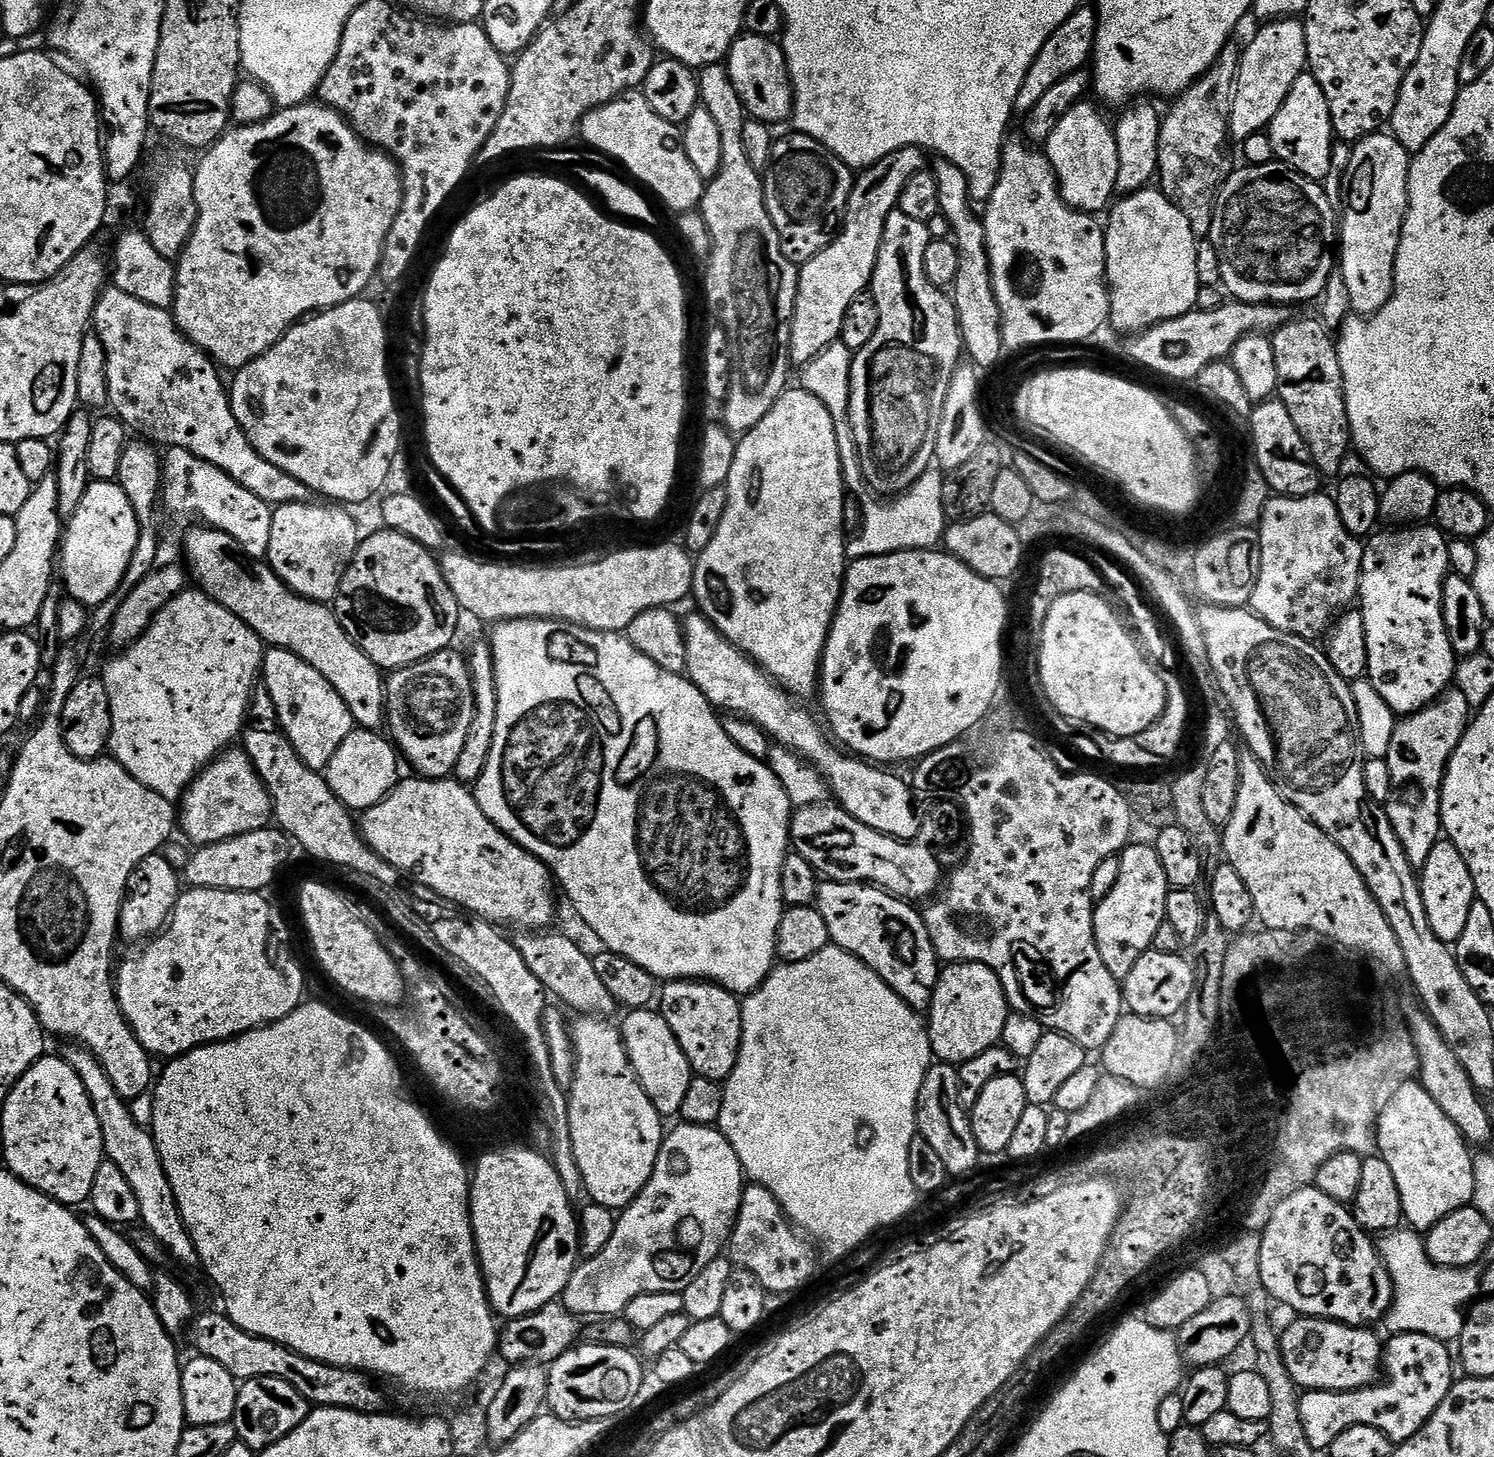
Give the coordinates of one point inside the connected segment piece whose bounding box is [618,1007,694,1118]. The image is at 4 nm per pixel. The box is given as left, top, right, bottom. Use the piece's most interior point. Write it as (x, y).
(662, 1070)

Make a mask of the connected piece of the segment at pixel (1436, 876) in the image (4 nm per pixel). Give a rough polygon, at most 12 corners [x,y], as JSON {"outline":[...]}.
{"outline":[[1442,838],[1418,879],[1430,930],[1462,938],[1474,878]]}

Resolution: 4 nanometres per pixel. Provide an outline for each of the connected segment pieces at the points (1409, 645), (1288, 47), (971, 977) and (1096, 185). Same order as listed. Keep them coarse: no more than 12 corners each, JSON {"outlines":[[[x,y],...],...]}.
{"outlines":[[[1449,537],[1364,544],[1366,679],[1403,718],[1456,678]],[[1259,25],[1240,52],[1233,141],[1262,132],[1308,68],[1304,25]],[[941,967],[926,1013],[933,1057],[997,1047],[1009,1011],[994,970]],[[1077,102],[1046,155],[1060,197],[1100,214],[1117,195],[1115,127]]]}

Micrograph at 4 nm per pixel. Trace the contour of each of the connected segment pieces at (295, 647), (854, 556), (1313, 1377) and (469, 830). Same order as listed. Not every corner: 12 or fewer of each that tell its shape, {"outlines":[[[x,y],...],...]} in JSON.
{"outlines":[[[217,528],[182,556],[199,591],[314,666],[353,721],[386,720],[382,669],[327,603]],[[943,471],[863,501],[852,560],[935,549],[946,527]],[[1298,1318],[1280,1333],[1300,1390],[1377,1383],[1382,1340],[1368,1326]],[[455,778],[401,779],[365,842],[497,926],[544,930],[554,877]]]}

